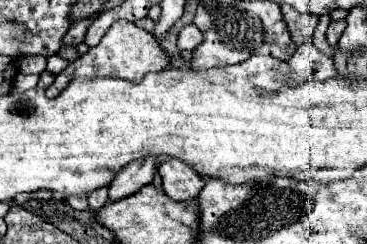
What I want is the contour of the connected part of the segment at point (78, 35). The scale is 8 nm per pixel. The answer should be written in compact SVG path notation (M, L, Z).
M94 16L80 20L80 22L74 22L72 28L66 32L62 46L78 46L84 40L84 34L86 34L86 28L90 26L90 20L94 20Z

